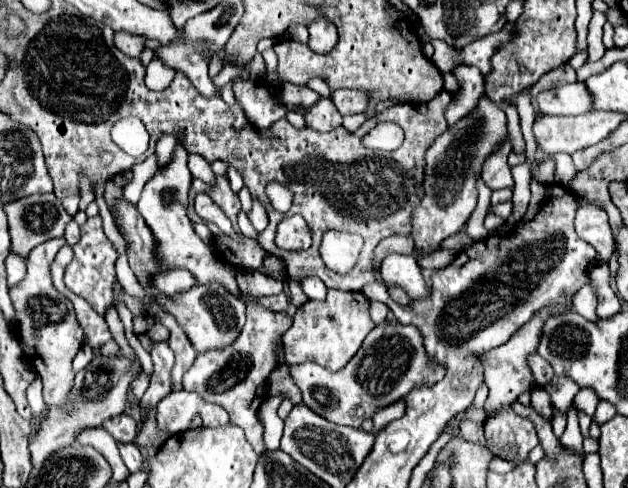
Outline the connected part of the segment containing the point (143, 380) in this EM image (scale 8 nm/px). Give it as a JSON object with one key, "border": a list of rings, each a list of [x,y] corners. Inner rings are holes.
{"border":[[[139,368],[139,370],[137,370],[135,380],[133,380],[133,384],[131,384],[131,390],[133,390],[133,394],[135,394],[135,398],[137,398],[137,400],[145,394],[147,386],[149,386],[149,378],[151,378],[151,376],[149,376],[143,368]]]}

